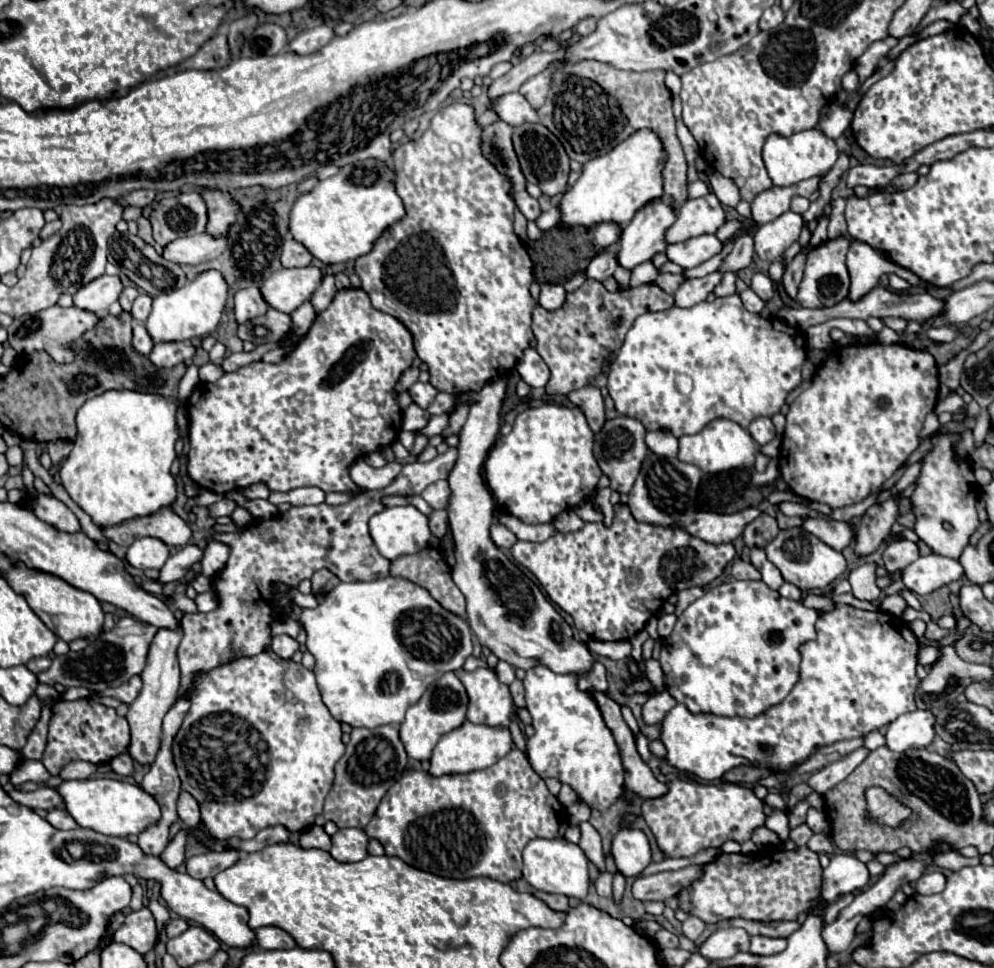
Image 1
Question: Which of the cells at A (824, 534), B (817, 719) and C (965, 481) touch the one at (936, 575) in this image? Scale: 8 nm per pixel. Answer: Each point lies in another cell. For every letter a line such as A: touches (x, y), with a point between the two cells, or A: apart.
A: apart
B: apart
C: touches (945, 555)

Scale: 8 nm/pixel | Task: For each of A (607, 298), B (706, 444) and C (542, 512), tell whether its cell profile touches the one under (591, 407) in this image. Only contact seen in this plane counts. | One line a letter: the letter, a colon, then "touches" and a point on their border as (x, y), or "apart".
A: touches (583, 386)
B: apart
C: touches (586, 419)

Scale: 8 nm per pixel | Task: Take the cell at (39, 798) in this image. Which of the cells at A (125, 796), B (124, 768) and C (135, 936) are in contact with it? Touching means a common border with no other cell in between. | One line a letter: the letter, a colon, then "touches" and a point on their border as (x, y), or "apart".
A: touches (61, 797)
B: apart
C: apart

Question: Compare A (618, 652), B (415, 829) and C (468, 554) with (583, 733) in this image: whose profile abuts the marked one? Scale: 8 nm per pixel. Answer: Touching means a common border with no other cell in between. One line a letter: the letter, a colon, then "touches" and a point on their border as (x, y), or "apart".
A: apart
B: touches (532, 767)
C: touches (552, 671)

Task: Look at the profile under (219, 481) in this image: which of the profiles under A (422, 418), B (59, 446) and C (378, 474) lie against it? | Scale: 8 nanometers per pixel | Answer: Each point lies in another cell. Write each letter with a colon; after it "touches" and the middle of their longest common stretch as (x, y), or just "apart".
A: touches (401, 420)
B: apart
C: touches (351, 476)

